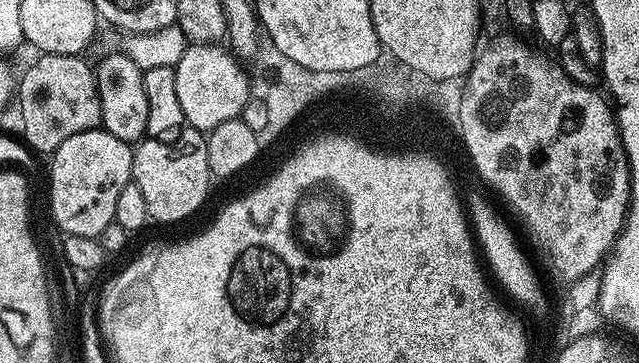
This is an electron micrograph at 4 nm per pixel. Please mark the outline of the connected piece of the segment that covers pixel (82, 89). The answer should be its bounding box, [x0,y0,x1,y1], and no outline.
[16,53,102,156]

